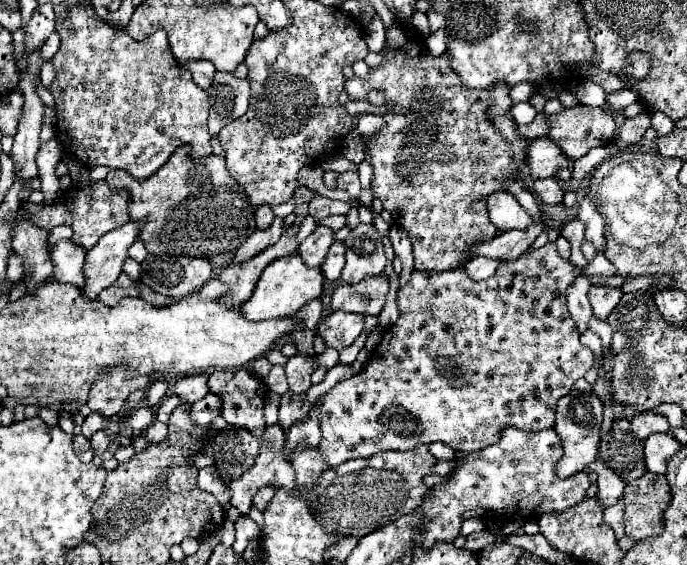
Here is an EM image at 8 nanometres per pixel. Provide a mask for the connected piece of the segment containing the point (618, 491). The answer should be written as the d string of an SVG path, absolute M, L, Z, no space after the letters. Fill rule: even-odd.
M595 461L593 465L589 465L591 471L597 473L597 499L603 507L615 505L617 499L623 495L625 483L609 469L603 465L603 461Z

